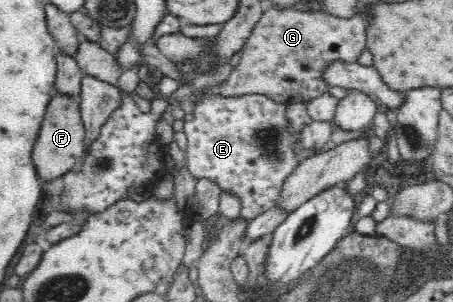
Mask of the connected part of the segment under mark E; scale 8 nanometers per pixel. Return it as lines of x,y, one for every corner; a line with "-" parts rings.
205,88
196,89
197,97
193,105
194,119
185,121
182,130
186,135
187,172
196,179
209,179
224,193
234,195
240,201
240,216
254,219
268,208
282,201
282,187
287,177
298,167
300,159
296,149
303,148
300,142
300,130
293,127
286,116
288,106
284,102
274,101
262,94
238,94
228,96
220,92
208,92

